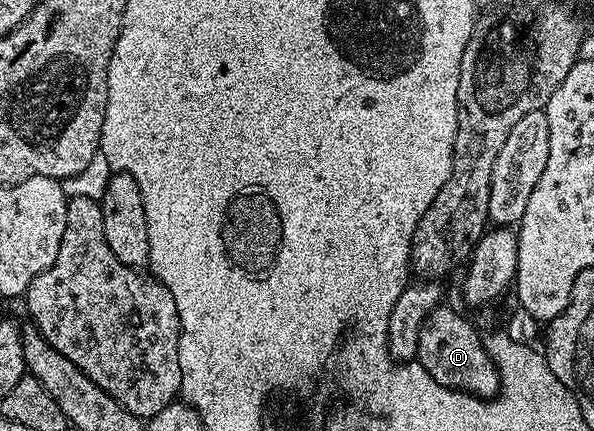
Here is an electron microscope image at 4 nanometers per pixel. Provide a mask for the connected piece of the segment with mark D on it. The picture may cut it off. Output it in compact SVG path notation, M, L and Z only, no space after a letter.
M440 305L425 317L419 334L417 362L443 387L484 400L493 400L500 390L498 370L486 351L484 336L459 311Z

